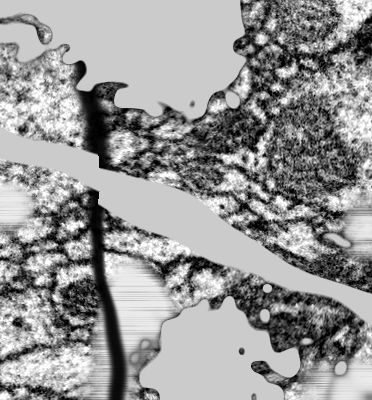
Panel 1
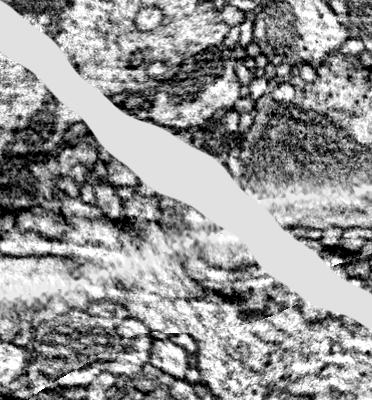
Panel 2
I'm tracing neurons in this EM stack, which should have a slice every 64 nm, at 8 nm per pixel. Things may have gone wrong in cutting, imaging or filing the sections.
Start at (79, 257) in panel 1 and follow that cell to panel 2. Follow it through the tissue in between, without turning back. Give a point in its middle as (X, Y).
(15, 244)

